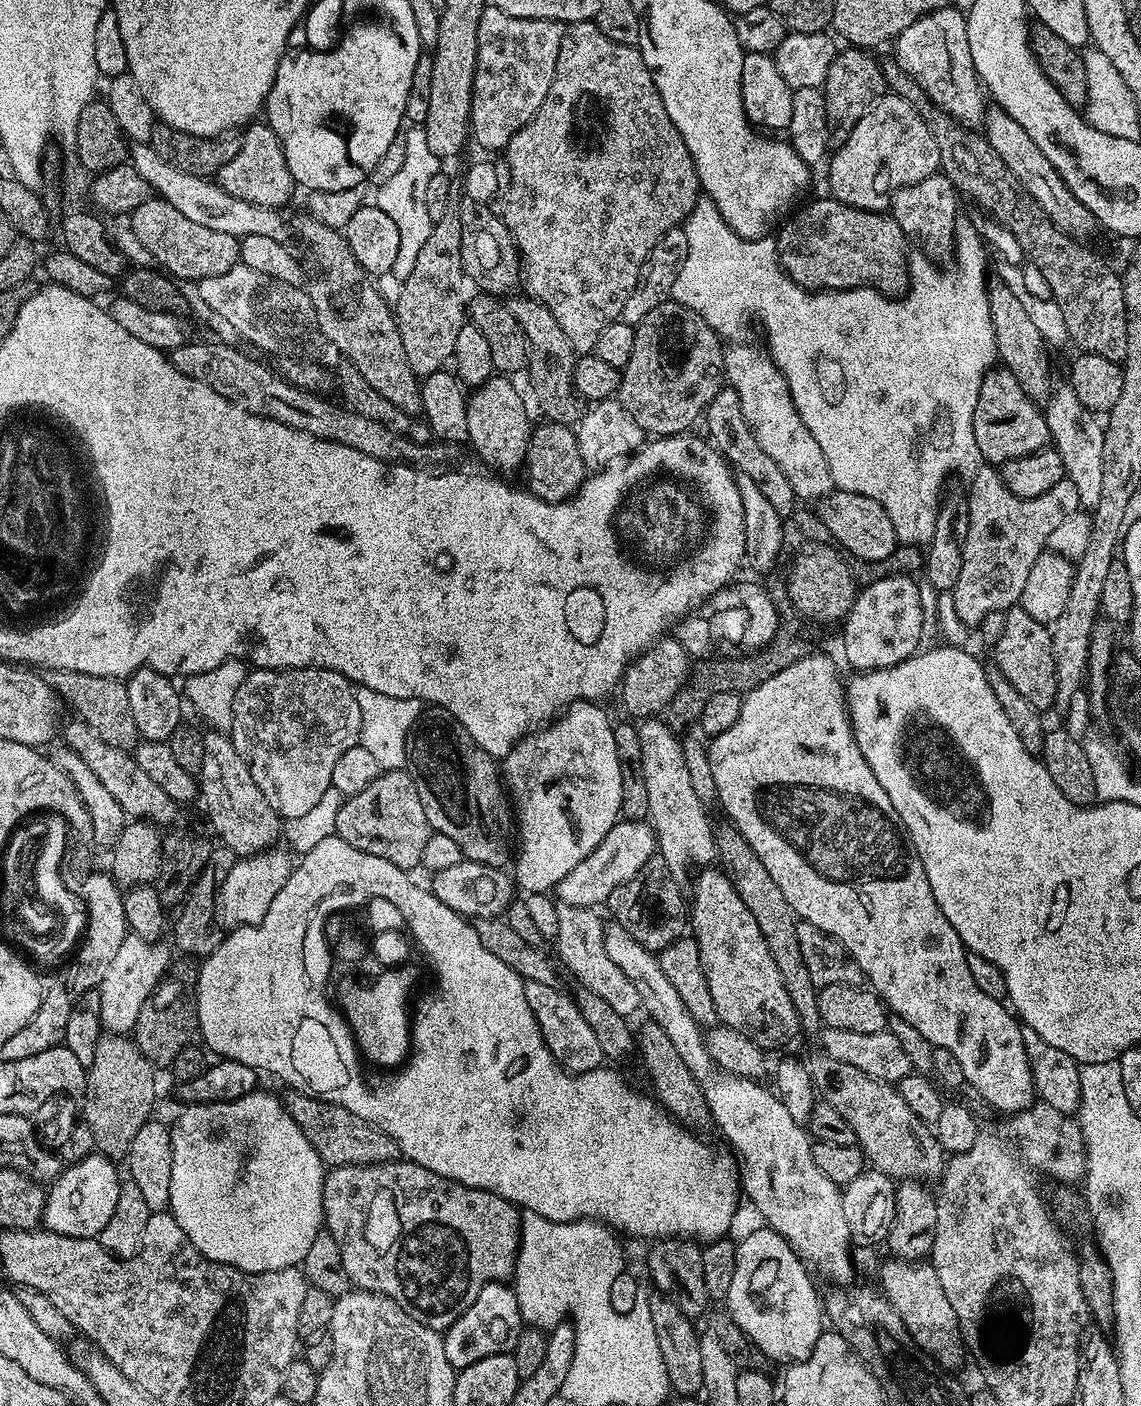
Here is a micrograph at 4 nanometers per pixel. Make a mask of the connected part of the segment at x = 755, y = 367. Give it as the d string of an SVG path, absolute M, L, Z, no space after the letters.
M737 343L729 347L724 354L724 374L727 383L738 394L738 402L742 402L742 414L754 434L758 438L758 446L782 469L790 486L794 490L797 501L813 500L819 502L834 491L830 466L826 462L826 454L822 454L822 446L818 446L818 438L810 434L806 422L798 414L788 389L786 378L767 351L755 348L752 344Z

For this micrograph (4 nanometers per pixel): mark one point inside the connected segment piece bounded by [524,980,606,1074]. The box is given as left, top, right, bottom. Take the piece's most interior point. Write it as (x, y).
(574, 1045)

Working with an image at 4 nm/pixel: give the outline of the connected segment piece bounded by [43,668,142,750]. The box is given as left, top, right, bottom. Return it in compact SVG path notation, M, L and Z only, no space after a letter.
M53 668L43 673L44 681L55 688L61 697L72 700L77 708L79 719L89 724L90 728L109 746L132 750L141 743L142 737L130 711L130 694L123 679L114 676L91 676L81 672L59 672Z

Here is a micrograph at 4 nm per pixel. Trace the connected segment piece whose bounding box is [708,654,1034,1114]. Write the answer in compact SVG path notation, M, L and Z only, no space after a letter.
M811 654L794 662L793 665L774 674L772 678L766 680L756 689L750 689L742 699L742 710L738 714L738 722L730 726L722 734L711 737L708 744L708 758L710 760L710 770L714 774L714 792L720 796L720 804L724 807L724 812L729 821L735 824L737 830L750 842L754 854L766 866L770 873L770 878L778 882L778 887L782 889L782 895L786 902L796 911L797 917L806 922L814 922L818 930L829 932L862 966L867 983L873 992L884 1001L885 1005L893 1013L900 1015L910 1022L911 1026L928 1039L933 1048L948 1048L950 1054L958 1058L958 1063L962 1066L962 1074L965 1081L985 1100L988 1104L993 1104L1000 1114L1015 1114L1028 1108L1034 1103L1034 1089L1032 1087L1032 1071L1030 1062L1026 1058L1026 1046L1022 1042L1022 1024L1019 1019L1001 1001L990 998L990 994L978 990L974 978L970 974L968 965L968 952L964 943L958 938L954 926L946 922L946 914L934 902L934 894L930 890L930 878L926 878L926 870L920 861L920 855L912 847L909 837L905 835L906 829L902 818L894 810L894 802L882 790L882 782L874 776L874 770L866 762L862 750L856 745L856 739L852 733L852 721L846 703L846 688L840 684L840 676L836 673L836 664L828 656L818 656Z

